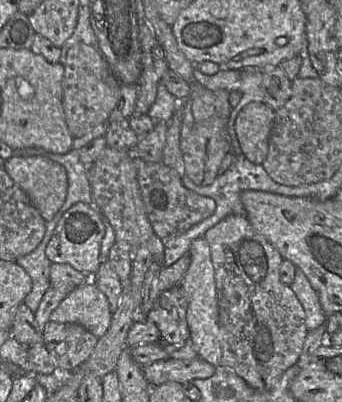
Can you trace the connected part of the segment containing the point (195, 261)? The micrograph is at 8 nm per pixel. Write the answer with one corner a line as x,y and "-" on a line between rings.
205,237
195,239
188,253
191,263
183,280
179,284
188,299
187,322
190,330
190,341
195,346
198,358
215,367
221,366
222,347
219,327
219,302
215,281
215,271
211,251

